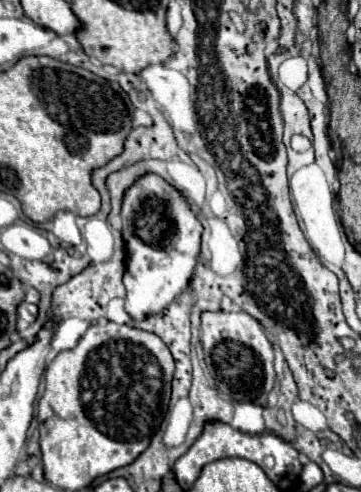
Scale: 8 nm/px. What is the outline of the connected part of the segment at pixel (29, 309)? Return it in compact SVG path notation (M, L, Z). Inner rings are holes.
M21 302L21 304L17 306L17 314L31 324L31 322L37 318L37 306L35 306L35 304L29 304L29 302Z

